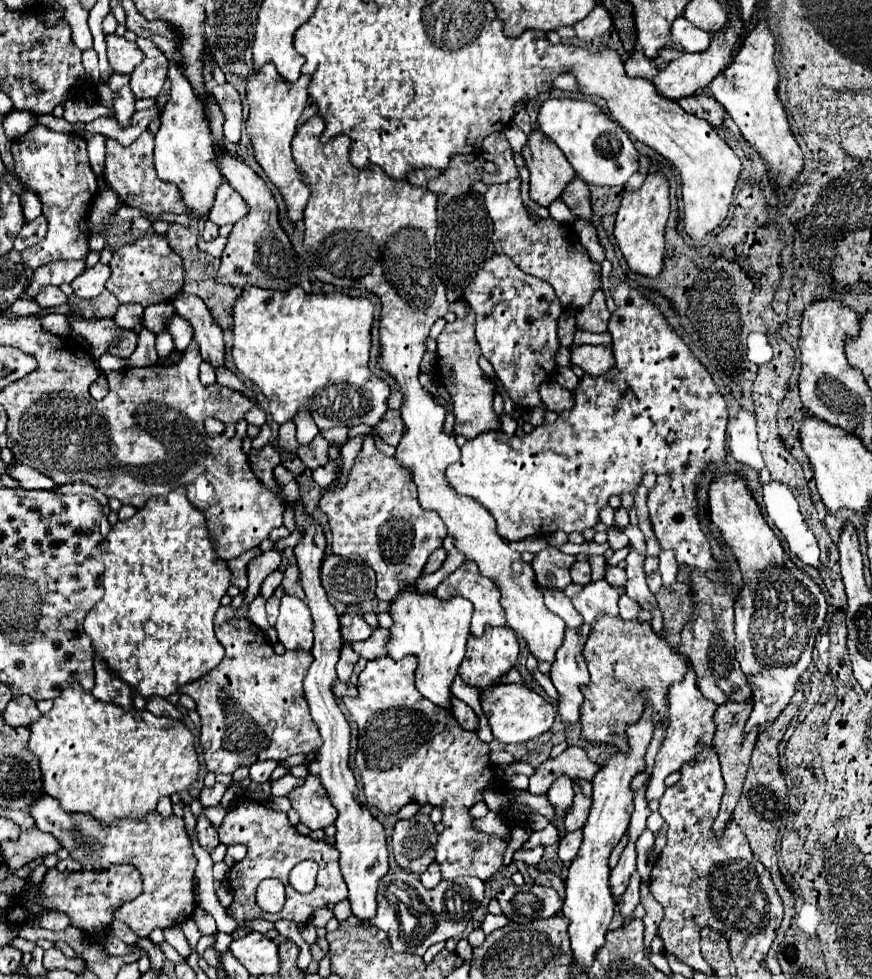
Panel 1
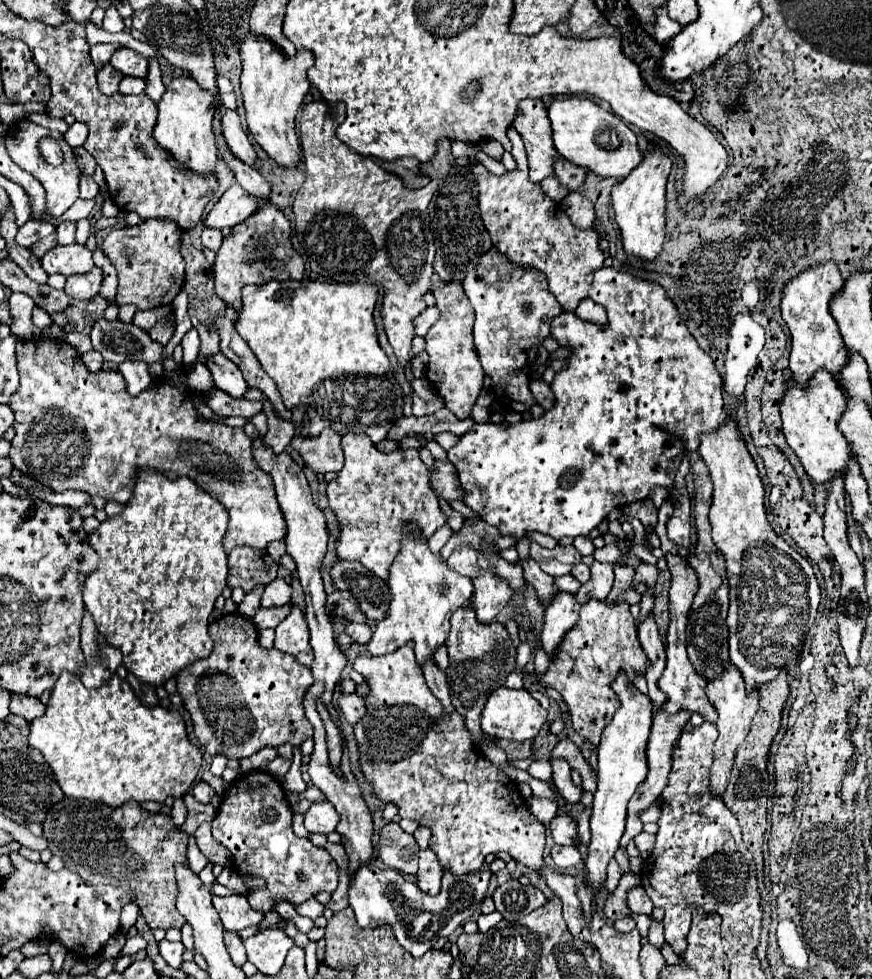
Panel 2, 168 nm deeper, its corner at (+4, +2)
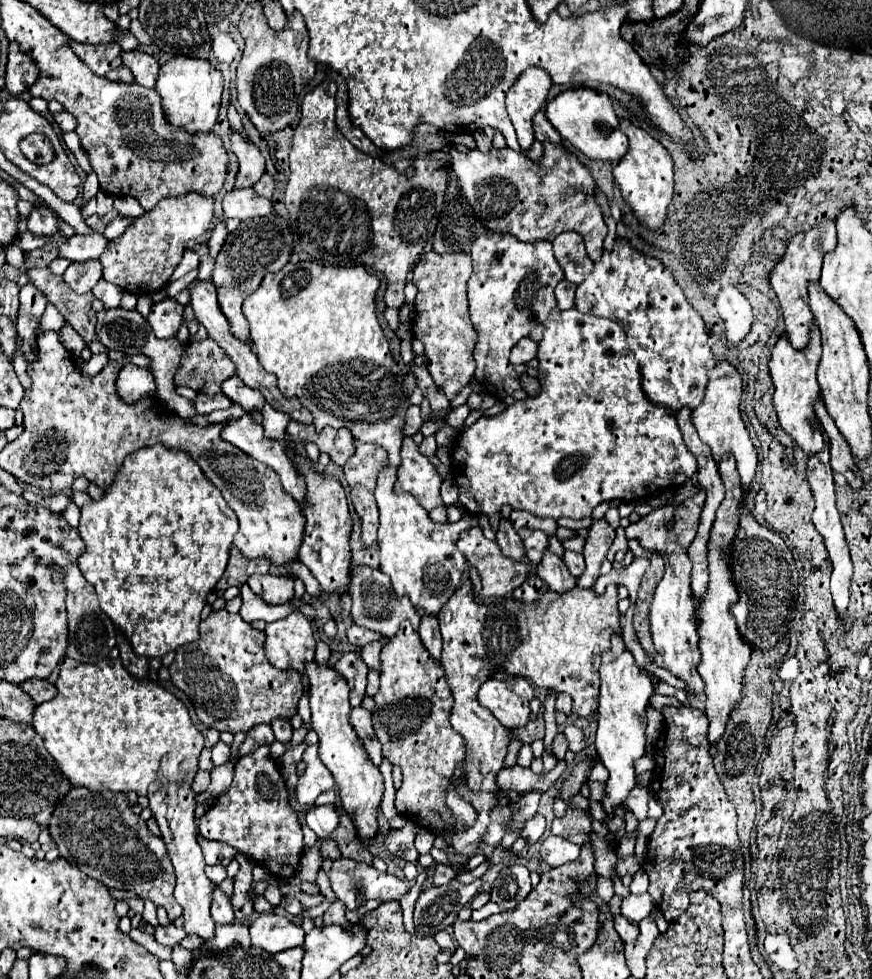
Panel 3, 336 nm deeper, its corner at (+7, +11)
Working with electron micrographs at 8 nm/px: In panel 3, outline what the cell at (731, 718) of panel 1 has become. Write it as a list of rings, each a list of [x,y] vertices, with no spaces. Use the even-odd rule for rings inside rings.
[[[725,455],[719,463],[719,473],[721,479],[725,483],[725,499],[717,511],[713,529],[711,529],[711,539],[709,539],[709,591],[703,597],[703,603],[699,607],[701,611],[701,627],[699,627],[699,649],[701,649],[701,663],[697,667],[701,679],[705,681],[707,689],[707,719],[709,719],[709,733],[707,739],[711,743],[711,747],[717,745],[717,741],[721,739],[721,733],[725,733],[725,723],[729,721],[729,715],[733,713],[733,709],[737,707],[737,703],[741,701],[741,691],[743,691],[743,673],[745,667],[749,663],[749,655],[751,649],[747,647],[747,643],[739,637],[737,625],[733,615],[729,613],[729,605],[737,601],[737,589],[731,581],[729,575],[729,553],[731,553],[731,543],[733,537],[737,533],[737,525],[739,525],[739,503],[743,499],[743,489],[739,483],[739,473],[735,469],[735,459],[731,455]]]

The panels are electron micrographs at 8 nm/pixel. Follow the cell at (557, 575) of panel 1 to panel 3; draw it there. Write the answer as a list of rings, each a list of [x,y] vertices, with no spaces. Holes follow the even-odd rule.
[[[519,529],[517,533],[525,543],[531,567],[537,567],[545,555],[545,551],[549,549],[549,535],[541,529]]]

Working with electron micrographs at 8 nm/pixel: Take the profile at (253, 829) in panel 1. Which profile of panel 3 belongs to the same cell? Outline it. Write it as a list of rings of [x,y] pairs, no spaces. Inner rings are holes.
[[[261,745],[251,755],[239,757],[231,787],[215,799],[215,803],[199,819],[197,827],[203,837],[235,847],[281,881],[297,875],[305,849],[303,833],[297,815],[289,805],[285,779],[275,759],[269,757],[269,745]]]

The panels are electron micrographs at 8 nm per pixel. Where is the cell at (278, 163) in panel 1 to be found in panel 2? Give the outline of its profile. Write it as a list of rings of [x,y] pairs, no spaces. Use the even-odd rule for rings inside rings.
[[[250,32],[246,34],[240,46],[240,56],[244,62],[240,76],[240,90],[250,134],[268,152],[272,160],[280,162],[282,166],[298,166],[302,152],[294,130],[294,118],[304,102],[304,96],[310,90],[306,70],[314,64],[314,54],[302,48],[288,58],[278,46],[268,42],[268,38]]]

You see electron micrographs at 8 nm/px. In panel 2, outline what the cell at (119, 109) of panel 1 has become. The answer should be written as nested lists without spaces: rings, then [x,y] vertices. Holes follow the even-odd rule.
[[[102,64],[102,68],[98,70],[98,88],[102,94],[116,94],[118,92],[118,84],[124,76],[110,64]]]

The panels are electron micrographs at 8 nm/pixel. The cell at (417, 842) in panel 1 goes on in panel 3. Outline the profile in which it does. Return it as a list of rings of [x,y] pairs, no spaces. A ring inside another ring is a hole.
[[[407,823],[401,829],[389,829],[389,833],[385,835],[385,847],[389,853],[405,859],[405,861],[417,861],[419,853],[413,845],[415,839],[415,823]]]

